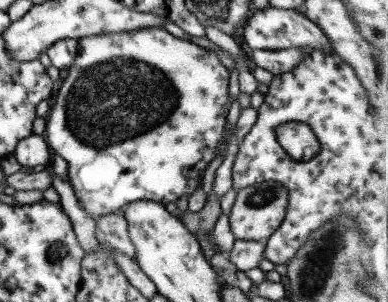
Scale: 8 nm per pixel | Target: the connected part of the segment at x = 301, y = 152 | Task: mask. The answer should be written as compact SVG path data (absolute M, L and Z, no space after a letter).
M297 121L277 125L275 139L281 151L297 161L309 161L319 153L319 142L307 124Z

